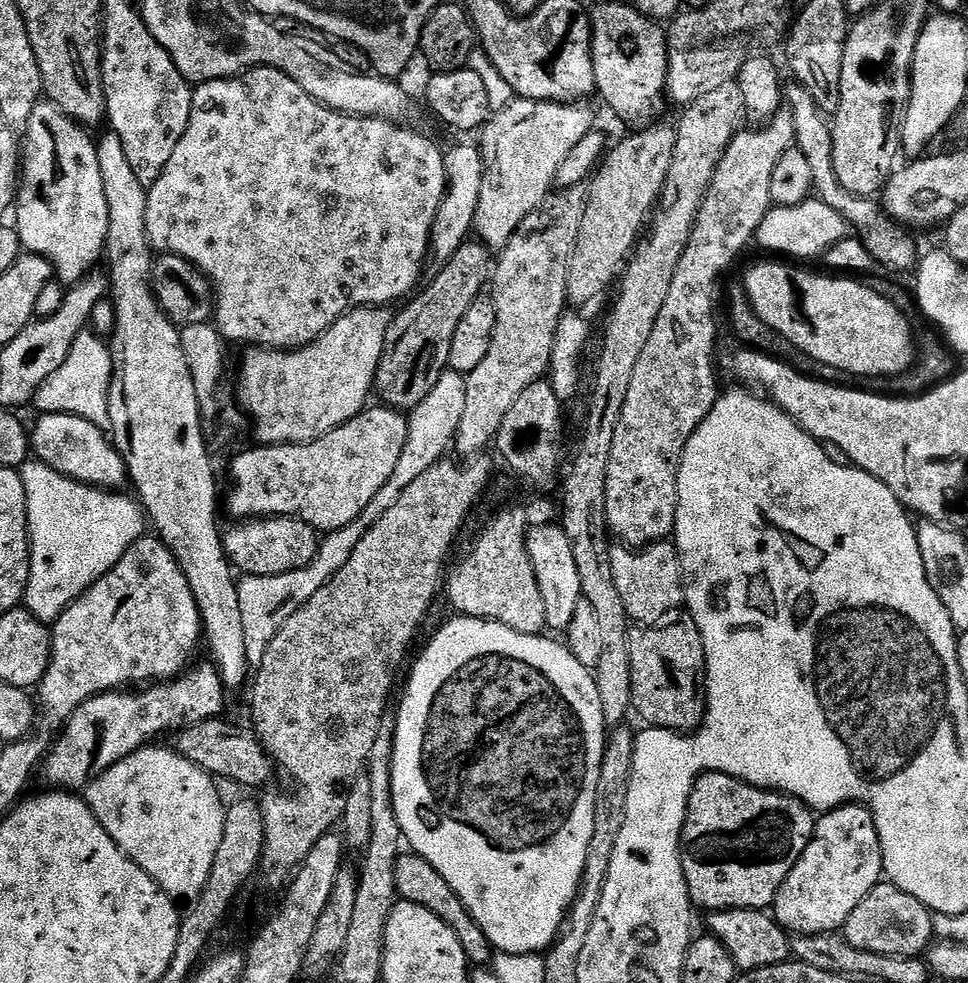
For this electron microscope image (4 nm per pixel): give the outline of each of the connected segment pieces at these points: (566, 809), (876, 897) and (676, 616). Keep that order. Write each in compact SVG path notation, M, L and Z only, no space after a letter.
M457 615L456 620L452 620L449 624L444 624L432 636L432 641L425 646L420 652L420 657L416 660L416 665L412 668L412 673L408 676L408 685L404 688L404 697L400 700L400 709L394 713L396 722L396 737L394 738L394 750L392 751L392 801L394 802L394 814L396 821L400 827L400 835L406 841L415 855L421 856L426 862L430 862L430 866L434 866L434 870L438 870L438 874L442 874L442 878L446 878L446 882L450 882L450 890L454 890L454 894L458 894L458 898L462 902L462 906L466 906L466 910L474 918L474 922L478 922L478 926L482 930L482 934L486 934L486 938L492 943L493 949L497 953L505 952L506 954L533 954L543 953L552 947L556 937L560 935L561 922L564 920L564 914L568 907L572 904L572 899L576 897L576 891L580 885L582 870L586 864L586 849L590 846L590 837L594 834L594 802L598 794L598 778L600 777L600 767L602 766L602 758L604 757L604 742L606 739L606 725L604 715L602 714L602 700L598 698L598 686L593 669L582 666L582 662L578 662L578 658L574 658L574 654L563 643L560 644L556 640L547 640L547 635L531 636L530 634L522 634L518 630L510 630L510 626L502 626L495 624L493 620L475 620L473 616Z
M881 882L854 906L850 918L846 918L842 935L858 950L870 950L874 954L898 954L919 957L933 943L933 913L926 905L918 902L906 890L891 882Z
M677 610L656 624L628 630L632 707L645 725L691 734L704 722L706 654L702 634L687 610Z

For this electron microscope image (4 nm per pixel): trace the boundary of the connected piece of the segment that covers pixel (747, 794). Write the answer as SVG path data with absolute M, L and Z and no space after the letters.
M706 772L704 775L699 776L696 785L692 788L692 797L688 799L688 812L684 815L684 829L680 835L680 861L682 862L684 880L688 883L688 893L693 905L697 909L704 908L705 913L721 912L731 908L771 909L775 905L776 895L782 886L782 882L786 882L790 870L794 870L798 858L802 858L802 850L806 850L806 846L812 841L812 831L816 829L816 822L817 817L814 815L813 809L805 804L803 800L798 799L797 796L774 792L767 788L755 788L753 784L735 780L732 776L727 776L721 772Z

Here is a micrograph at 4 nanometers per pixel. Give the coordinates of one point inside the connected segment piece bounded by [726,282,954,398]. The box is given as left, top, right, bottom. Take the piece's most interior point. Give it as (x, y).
(754, 333)

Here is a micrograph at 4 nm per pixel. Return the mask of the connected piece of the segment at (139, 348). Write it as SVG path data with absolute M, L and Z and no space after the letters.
M105 131L104 137L95 141L99 169L102 172L103 189L106 194L107 209L109 211L109 232L106 245L106 262L112 267L110 271L110 299L114 307L116 307L116 328L110 335L110 347L112 350L112 385L109 390L109 414L110 414L110 439L116 445L116 449L120 452L120 457L124 460L124 465L128 468L128 478L131 487L136 487L135 495L138 497L139 503L142 505L147 519L156 529L155 535L158 539L171 550L174 558L178 562L178 566L182 570L182 574L186 574L186 582L190 586L190 590L194 594L194 602L200 611L200 622L202 625L202 640L208 644L208 652L211 663L216 665L220 672L220 680L224 683L225 689L240 688L249 683L250 665L246 658L246 633L242 631L242 610L238 610L238 583L237 577L234 575L234 569L228 562L228 555L224 552L222 543L222 524L216 521L216 504L218 508L218 496L216 500L216 472L212 469L212 460L208 457L208 444L204 441L206 437L206 425L200 418L200 407L198 406L198 394L194 394L194 380L190 378L190 366L186 366L186 354L182 354L182 338L180 337L180 328L172 323L172 320L160 309L160 304L156 300L156 296L152 293L152 261L154 259L154 249L148 242L146 234L146 202L148 201L148 188L143 186L134 174L133 167L130 166L129 159L126 158L126 151L123 149L122 140L114 131Z

